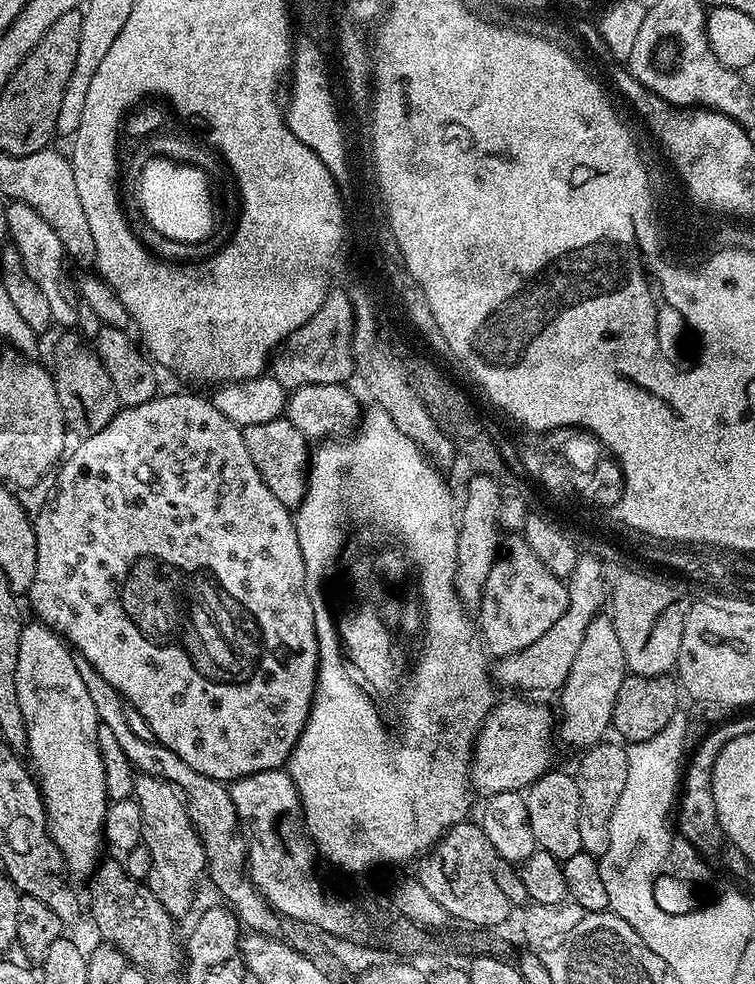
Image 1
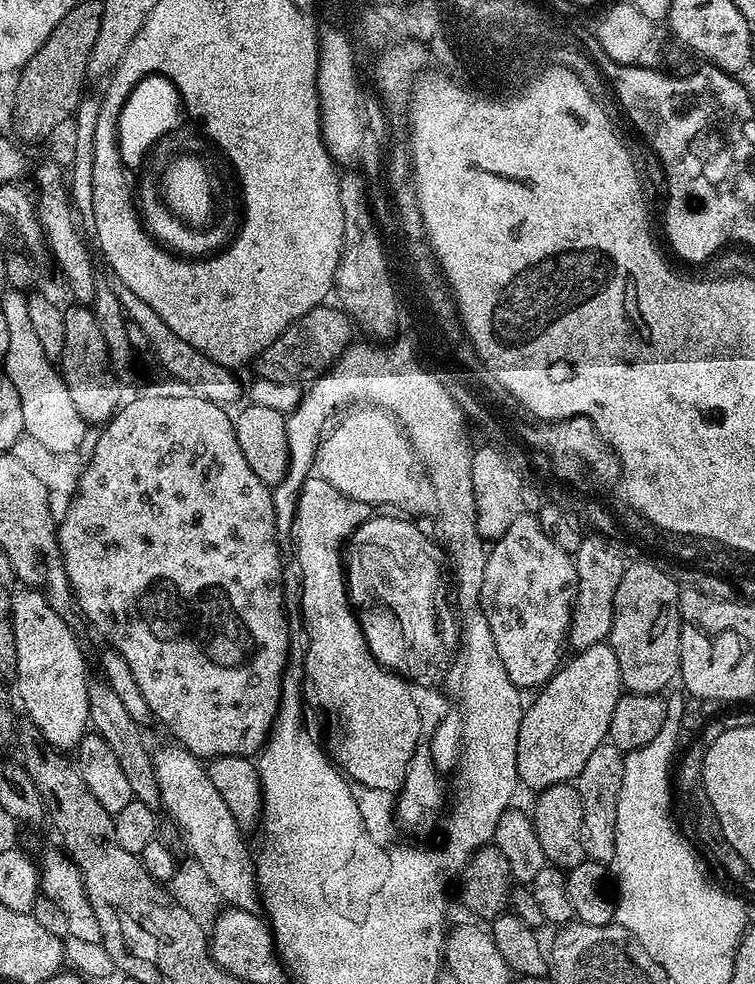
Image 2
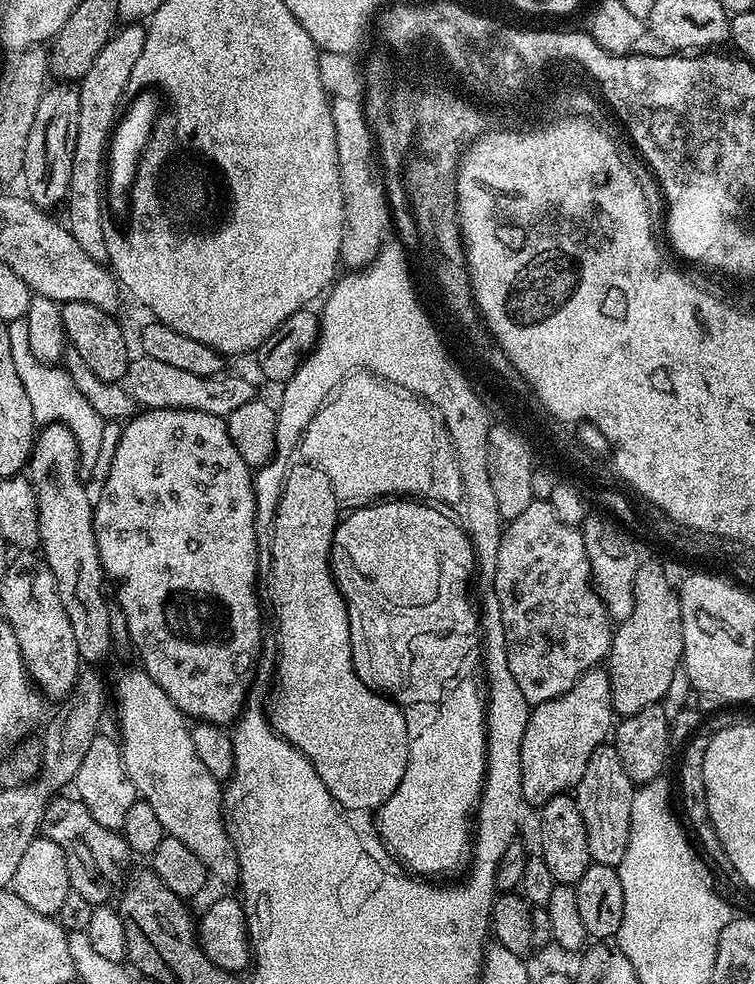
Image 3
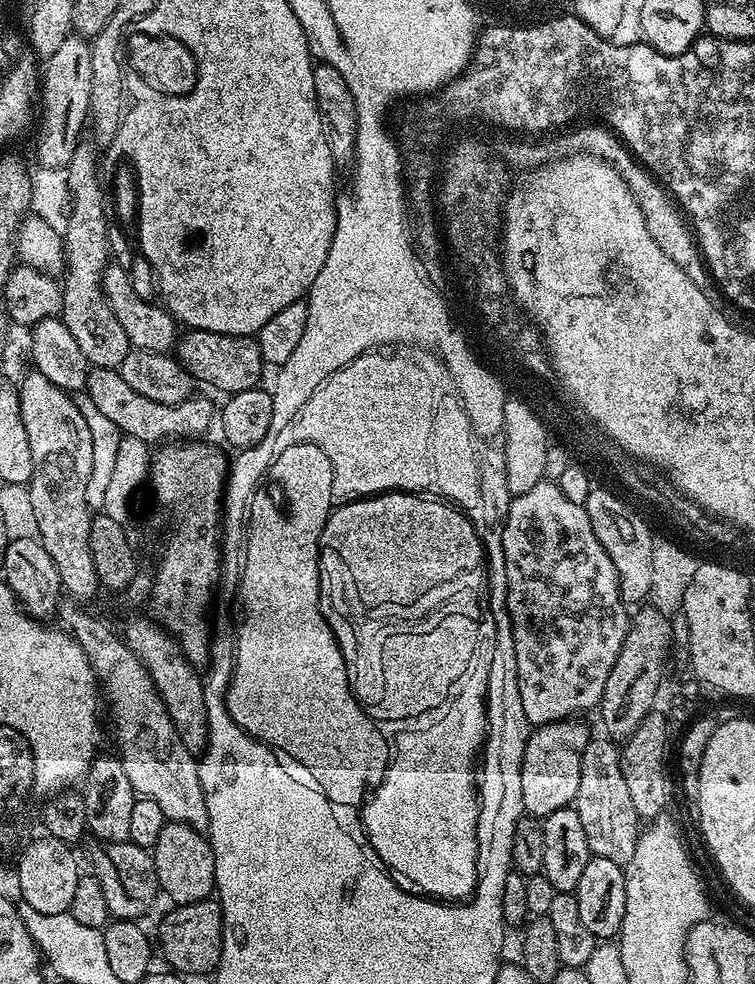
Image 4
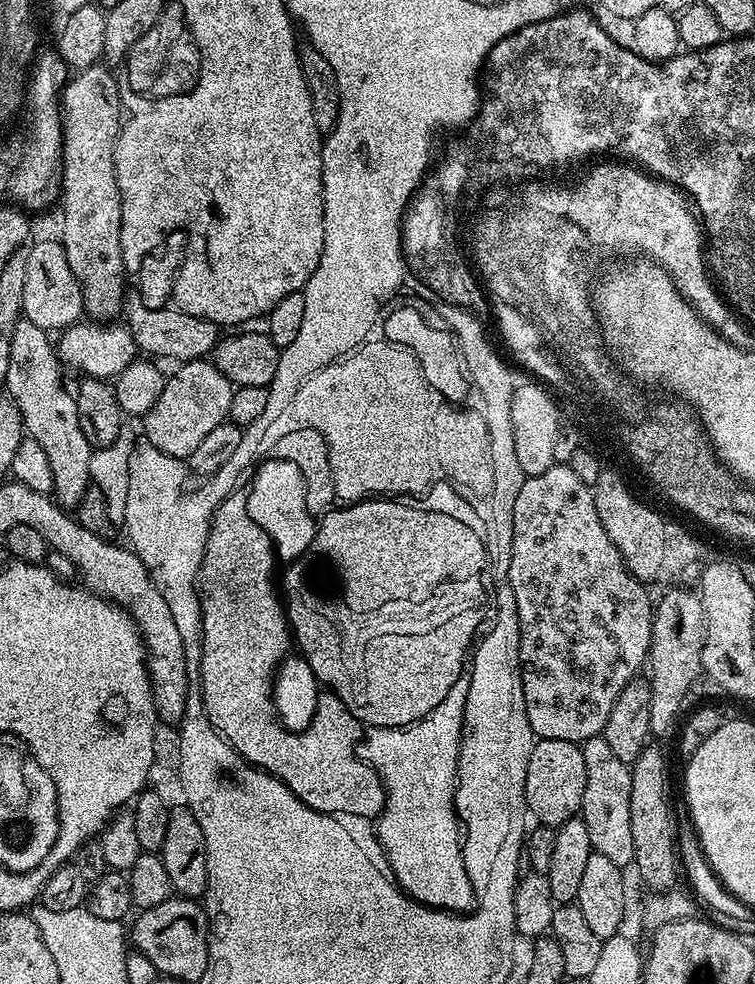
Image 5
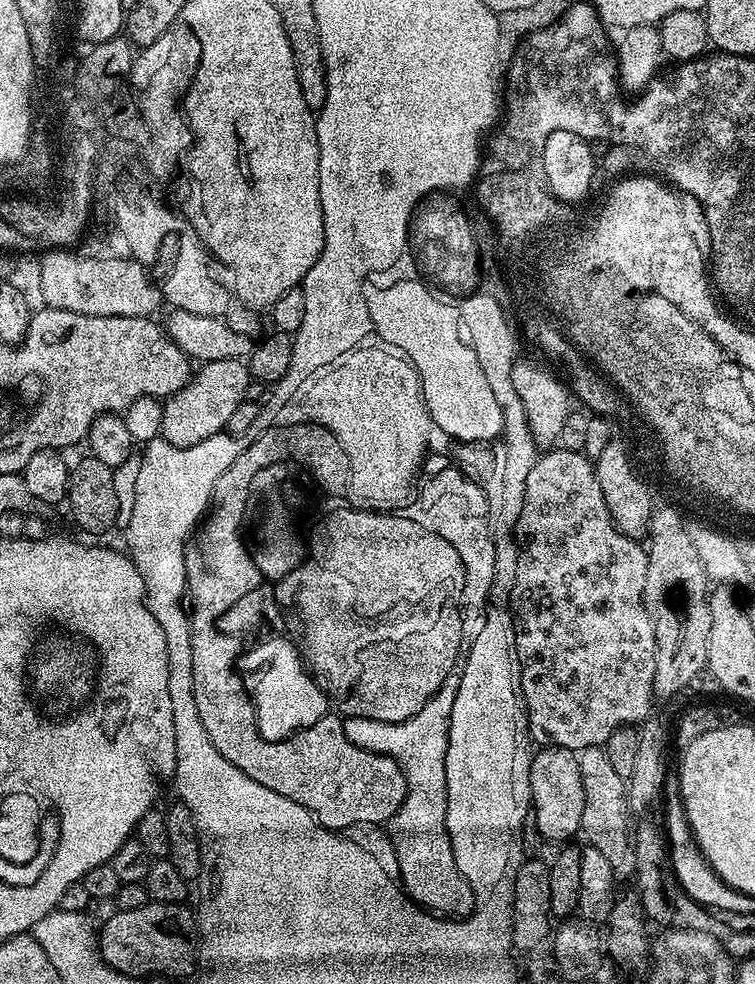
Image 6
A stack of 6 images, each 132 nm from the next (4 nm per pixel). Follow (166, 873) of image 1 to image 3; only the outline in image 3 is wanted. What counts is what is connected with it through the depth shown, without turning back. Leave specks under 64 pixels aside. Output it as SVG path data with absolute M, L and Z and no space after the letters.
M45 424L35 433L30 472L31 468L30 479L38 502L39 551L44 551L42 558L58 582L58 598L62 598L62 610L70 618L81 661L88 666L100 666L113 649L110 638L113 613L104 601L106 577L94 538L94 500L80 485L80 451L74 434L65 424Z

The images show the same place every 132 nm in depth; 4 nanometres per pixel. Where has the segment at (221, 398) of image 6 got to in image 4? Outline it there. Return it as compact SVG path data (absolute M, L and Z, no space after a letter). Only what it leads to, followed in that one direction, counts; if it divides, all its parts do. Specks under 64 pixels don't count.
M92 368L88 373L86 395L105 418L110 418L114 426L125 436L133 436L149 446L161 442L180 442L185 438L200 438L204 431L214 424L214 408L206 397L194 394L177 404L150 402L142 394L137 394L125 380L120 371L114 368Z

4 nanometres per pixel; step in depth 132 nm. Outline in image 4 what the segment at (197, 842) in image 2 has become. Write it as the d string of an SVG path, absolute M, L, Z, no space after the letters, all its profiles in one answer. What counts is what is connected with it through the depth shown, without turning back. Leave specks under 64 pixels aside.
M66 598L61 601L57 608L57 619L59 623L71 632L91 668L95 670L97 681L102 687L106 700L112 703L112 712L116 718L116 740L118 742L118 755L123 764L126 778L137 792L139 797L152 800L161 807L165 819L170 822L182 821L191 828L205 831L208 826L208 815L206 814L205 795L202 794L201 779L198 778L198 760L195 753L190 752L178 737L178 732L166 711L165 703L157 694L157 688L145 670L143 662L137 658L128 645L123 641L121 635L116 633L102 620L88 614L77 601Z

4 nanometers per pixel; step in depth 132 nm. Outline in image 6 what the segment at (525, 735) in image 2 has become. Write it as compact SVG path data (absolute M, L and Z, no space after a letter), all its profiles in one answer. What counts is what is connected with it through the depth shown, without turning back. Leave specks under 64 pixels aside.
M544 746L532 758L530 766L530 790L532 808L537 812L537 824L543 839L558 839L568 842L575 832L581 831L582 806L582 770L578 770L577 753L570 748Z

